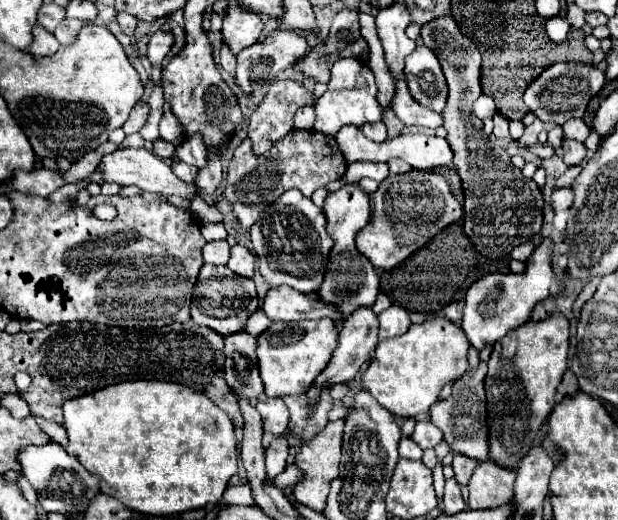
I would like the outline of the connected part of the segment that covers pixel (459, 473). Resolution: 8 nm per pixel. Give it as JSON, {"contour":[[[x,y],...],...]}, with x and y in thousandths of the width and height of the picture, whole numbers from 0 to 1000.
{"contour":[[[735,875],[735,887],[731,887],[731,902],[735,902],[735,921],[754,937],[757,933],[757,921],[764,917],[764,906],[773,898],[773,887],[761,883],[761,879],[751,879],[751,875]]]}

